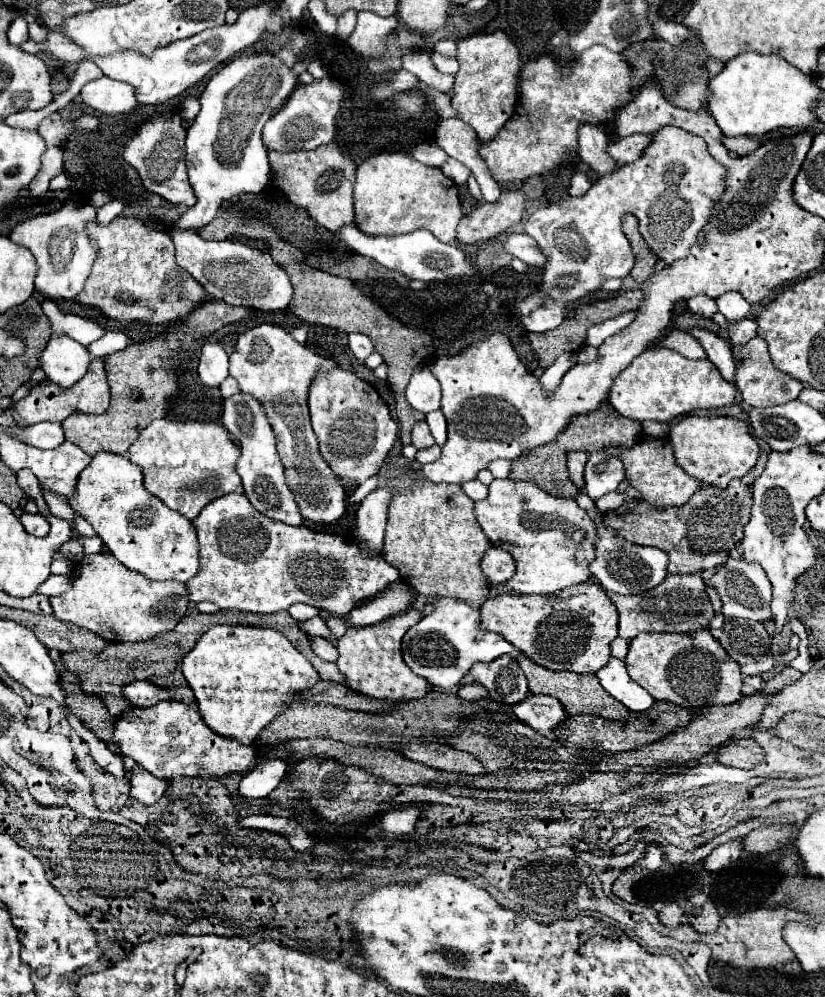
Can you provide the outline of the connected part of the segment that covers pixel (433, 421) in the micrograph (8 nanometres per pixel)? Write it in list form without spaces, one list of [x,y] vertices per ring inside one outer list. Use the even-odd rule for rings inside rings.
[[[440,410],[430,412],[430,414],[426,414],[426,422],[430,426],[430,432],[432,432],[436,444],[444,446],[444,442],[446,442],[446,418],[444,418],[444,414]]]

